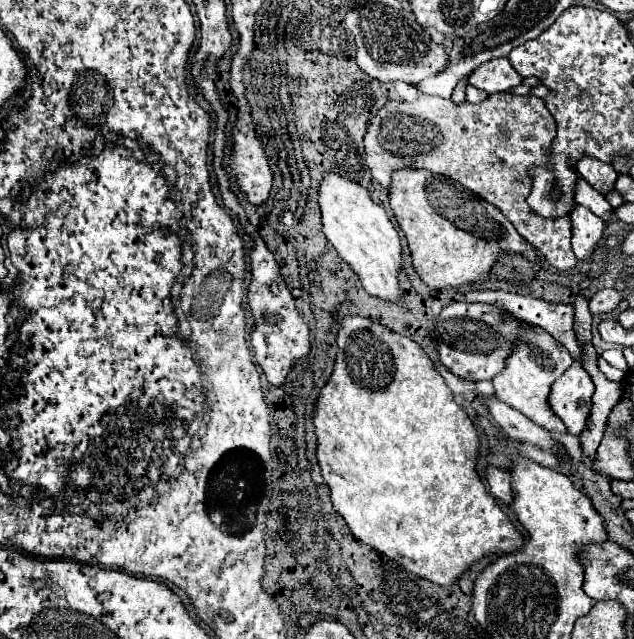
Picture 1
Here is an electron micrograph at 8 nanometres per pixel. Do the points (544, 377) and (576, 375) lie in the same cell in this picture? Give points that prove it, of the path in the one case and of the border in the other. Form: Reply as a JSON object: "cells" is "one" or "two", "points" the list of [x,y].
{"cells":"two","points":[[568,433],[564,422],[561,422],[560,417],[549,406],[549,392],[554,381],[560,378],[572,366],[575,360]]}

